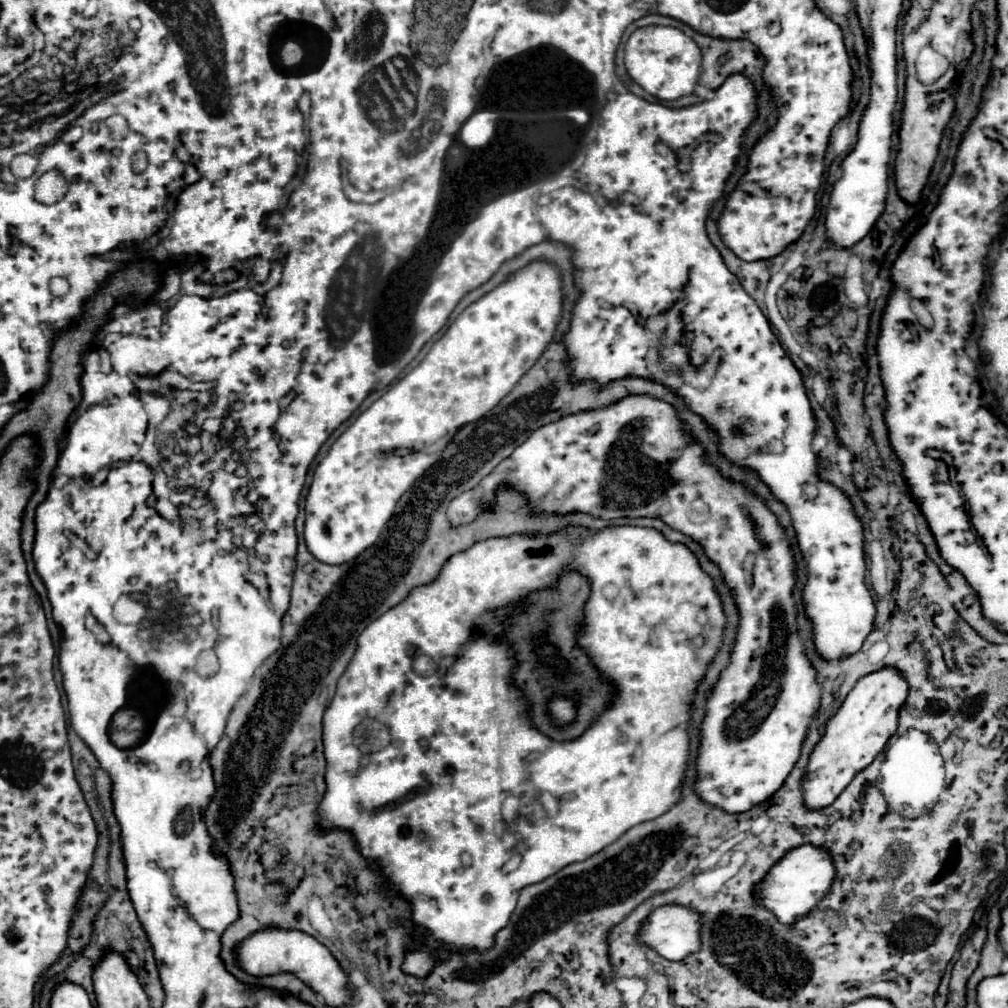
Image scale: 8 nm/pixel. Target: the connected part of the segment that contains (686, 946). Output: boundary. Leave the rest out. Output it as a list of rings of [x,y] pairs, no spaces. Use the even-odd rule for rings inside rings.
[[[663,906],[657,908],[643,924],[643,928],[639,931],[639,941],[655,948],[667,960],[681,960],[687,954],[699,950],[699,932],[701,932],[699,914],[683,906]]]

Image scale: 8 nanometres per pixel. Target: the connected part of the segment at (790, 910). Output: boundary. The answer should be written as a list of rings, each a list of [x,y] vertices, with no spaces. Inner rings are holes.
[[[799,846],[791,850],[787,856],[783,856],[765,876],[765,880],[759,886],[759,892],[755,894],[761,904],[771,910],[783,924],[793,924],[797,916],[809,914],[817,902],[829,892],[833,882],[835,870],[829,854],[815,846]]]

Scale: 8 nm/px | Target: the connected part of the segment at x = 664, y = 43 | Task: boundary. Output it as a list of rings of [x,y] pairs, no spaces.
[[[647,26],[631,34],[625,46],[625,67],[629,76],[659,100],[675,100],[693,92],[699,78],[701,52],[679,28]]]

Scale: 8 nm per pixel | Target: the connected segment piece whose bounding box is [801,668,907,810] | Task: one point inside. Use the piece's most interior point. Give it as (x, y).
(868, 718)

